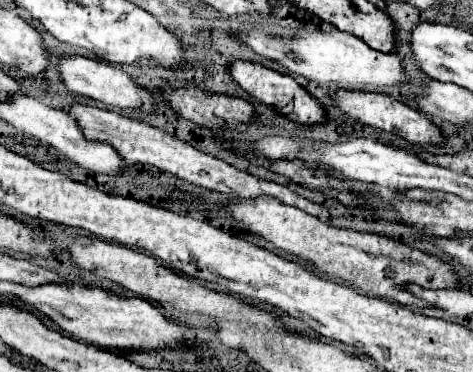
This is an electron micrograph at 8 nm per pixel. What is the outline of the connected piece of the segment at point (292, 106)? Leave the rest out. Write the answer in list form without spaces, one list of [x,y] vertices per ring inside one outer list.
[[[236,60],[230,66],[230,74],[252,98],[256,98],[258,102],[262,102],[266,106],[274,106],[278,112],[282,112],[292,122],[298,122],[304,126],[326,122],[326,108],[316,98],[312,98],[292,76],[280,74],[280,72],[270,70],[262,64],[256,64],[256,62],[242,62],[242,60]]]

